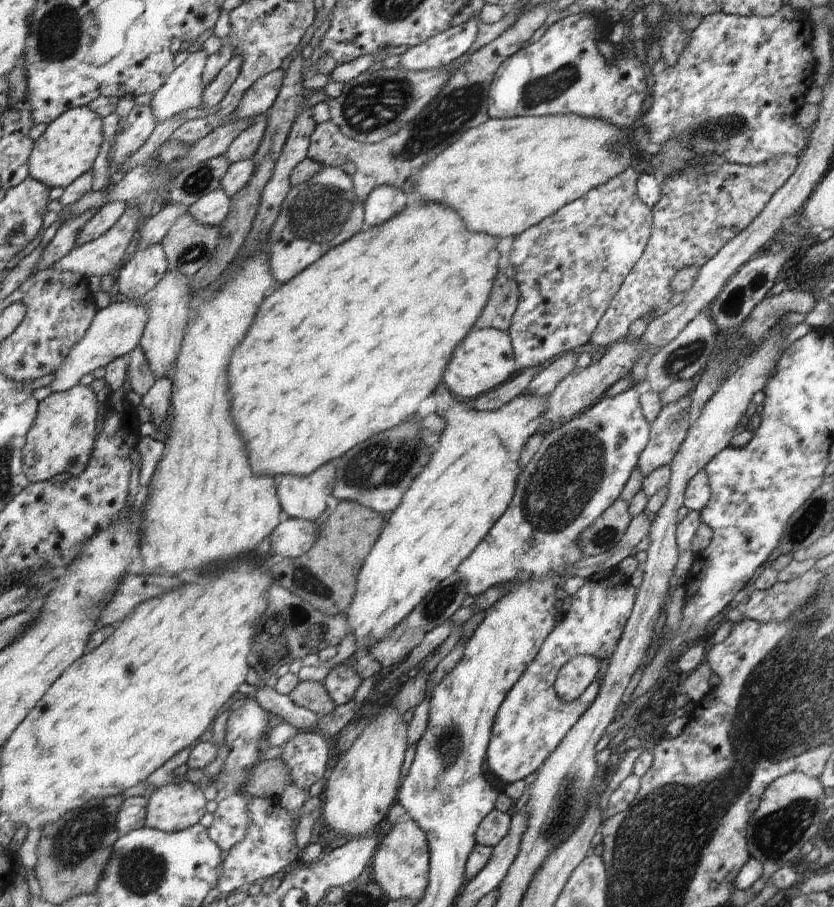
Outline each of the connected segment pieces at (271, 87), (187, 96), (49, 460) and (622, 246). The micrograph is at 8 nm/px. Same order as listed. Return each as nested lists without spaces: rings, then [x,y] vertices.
[[[277,69],[260,78],[240,100],[239,106],[234,110],[234,120],[248,121],[268,112],[278,97],[284,74],[281,69]]]
[[[203,48],[196,53],[190,53],[184,63],[175,68],[167,82],[154,94],[149,106],[153,109],[157,124],[184,110],[205,106],[201,77],[208,58]]]
[[[74,386],[39,402],[34,425],[26,436],[22,469],[30,483],[78,477],[91,460],[98,420],[98,398],[90,386]]]
[[[626,168],[605,184],[590,190],[583,198],[566,204],[522,235],[516,236],[510,250],[510,263],[516,267],[520,301],[508,334],[515,360],[523,367],[541,367],[554,356],[584,349],[597,325],[622,287],[626,276],[640,260],[651,236],[653,215],[637,196],[639,174]]]

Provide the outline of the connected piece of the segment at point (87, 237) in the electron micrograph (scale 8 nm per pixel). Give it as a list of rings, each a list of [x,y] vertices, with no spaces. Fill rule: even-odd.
[[[112,201],[104,204],[99,212],[81,229],[77,244],[80,247],[103,236],[127,212],[127,204],[121,201]]]

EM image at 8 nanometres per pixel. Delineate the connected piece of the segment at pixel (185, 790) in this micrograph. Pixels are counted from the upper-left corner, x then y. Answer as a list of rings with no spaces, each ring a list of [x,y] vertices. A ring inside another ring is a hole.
[[[186,781],[155,790],[148,800],[145,827],[174,833],[200,823],[207,800],[198,784]]]

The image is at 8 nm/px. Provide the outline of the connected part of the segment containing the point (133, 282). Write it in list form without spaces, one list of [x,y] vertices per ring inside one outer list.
[[[160,243],[132,250],[116,273],[122,298],[136,299],[151,292],[164,278],[168,262]]]

